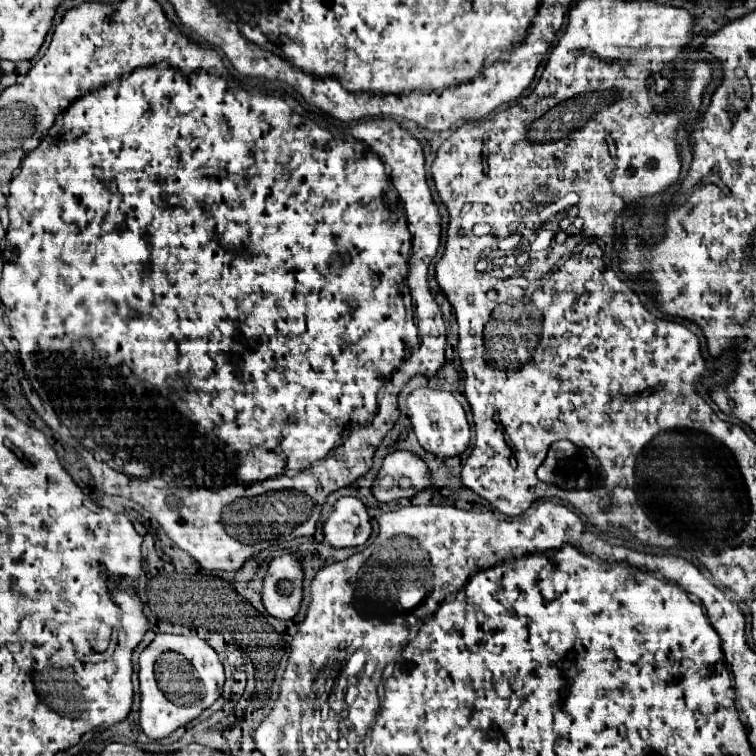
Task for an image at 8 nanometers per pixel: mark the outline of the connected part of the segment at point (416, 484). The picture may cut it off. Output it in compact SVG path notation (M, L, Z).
M394 451L384 459L372 493L380 503L388 503L402 497L410 499L416 493L428 489L430 485L432 473L422 457L410 451Z

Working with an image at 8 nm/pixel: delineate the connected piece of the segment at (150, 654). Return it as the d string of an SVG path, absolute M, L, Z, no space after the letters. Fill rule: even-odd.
M156 635L140 655L140 725L150 739L164 739L178 727L200 717L224 687L224 667L218 653L200 637Z

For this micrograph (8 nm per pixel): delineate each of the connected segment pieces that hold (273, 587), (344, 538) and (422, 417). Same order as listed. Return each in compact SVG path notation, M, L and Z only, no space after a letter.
M296 555L272 559L264 579L262 601L276 619L294 619L302 605L304 569Z
M356 497L338 499L324 525L326 541L332 547L358 547L368 541L370 533L372 525L364 503Z
M418 387L408 397L408 409L410 409L410 421L416 431L416 437L426 451L440 455L440 457L456 457L468 449L470 425L466 421L466 413L464 413L462 405L456 401L456 397L452 393Z

